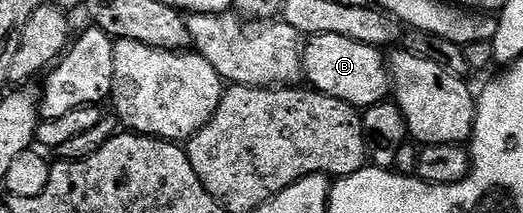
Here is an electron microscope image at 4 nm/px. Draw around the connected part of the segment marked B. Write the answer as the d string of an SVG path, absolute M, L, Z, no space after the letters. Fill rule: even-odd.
M340 34L309 37L302 50L302 71L305 83L313 91L340 98L359 110L383 103L392 92L388 60L383 49L352 38L340 38Z

